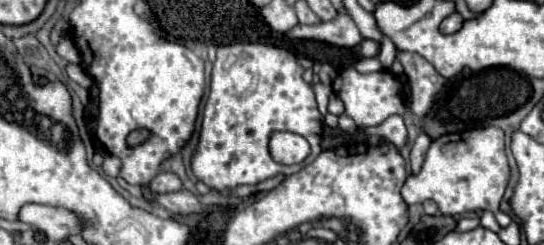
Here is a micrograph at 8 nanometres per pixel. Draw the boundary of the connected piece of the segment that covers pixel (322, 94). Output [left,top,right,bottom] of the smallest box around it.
[313,83,331,113]

